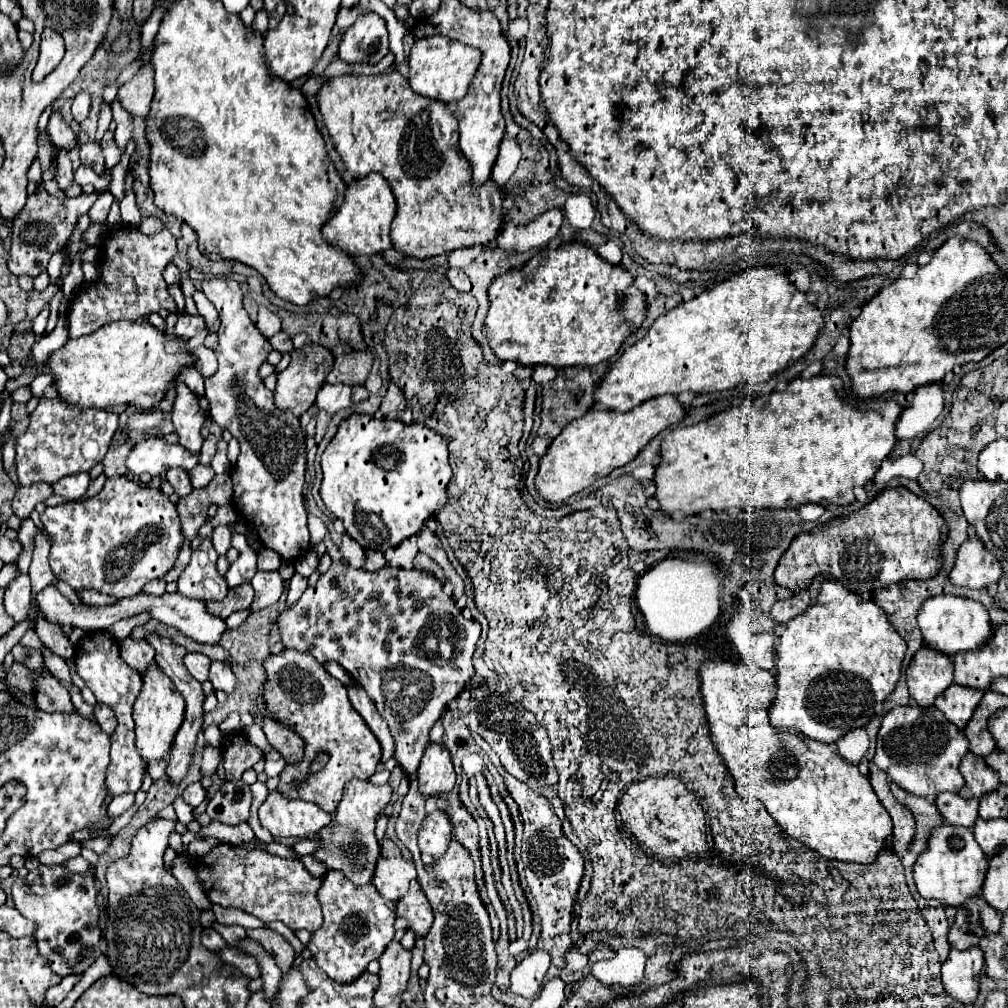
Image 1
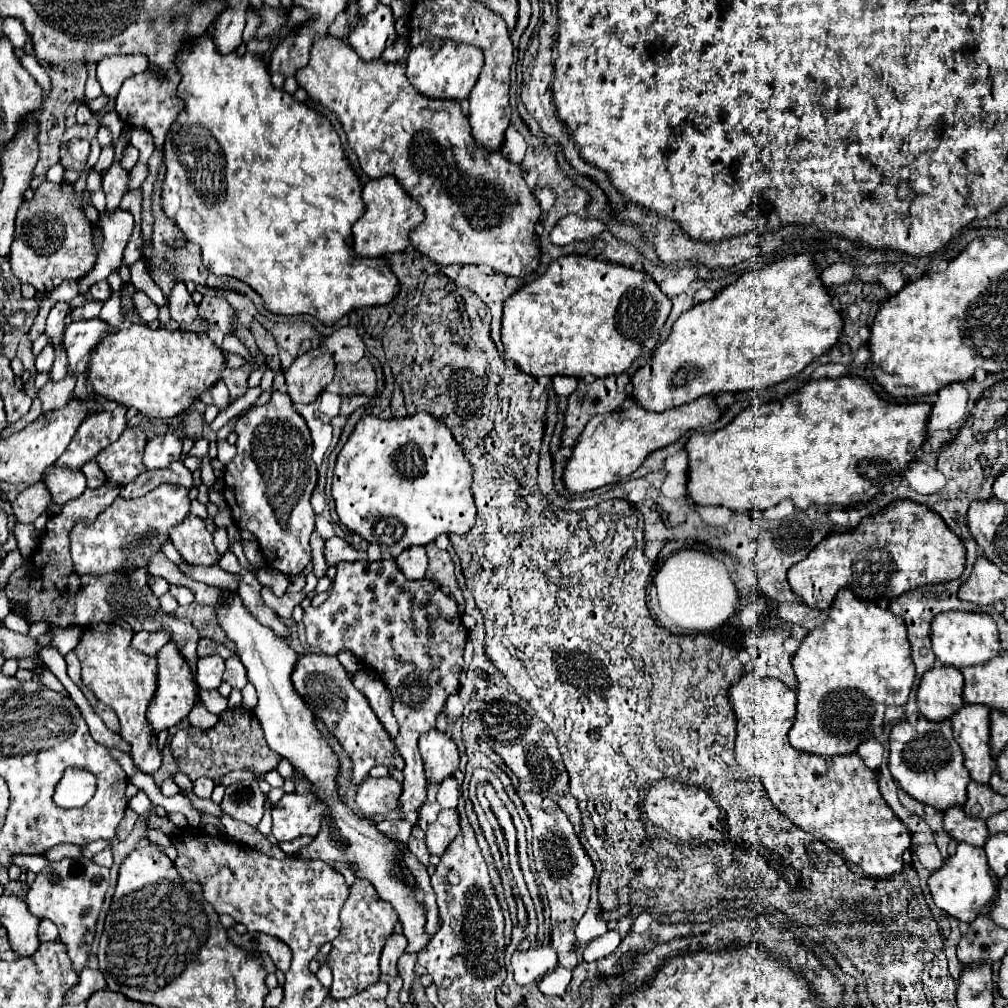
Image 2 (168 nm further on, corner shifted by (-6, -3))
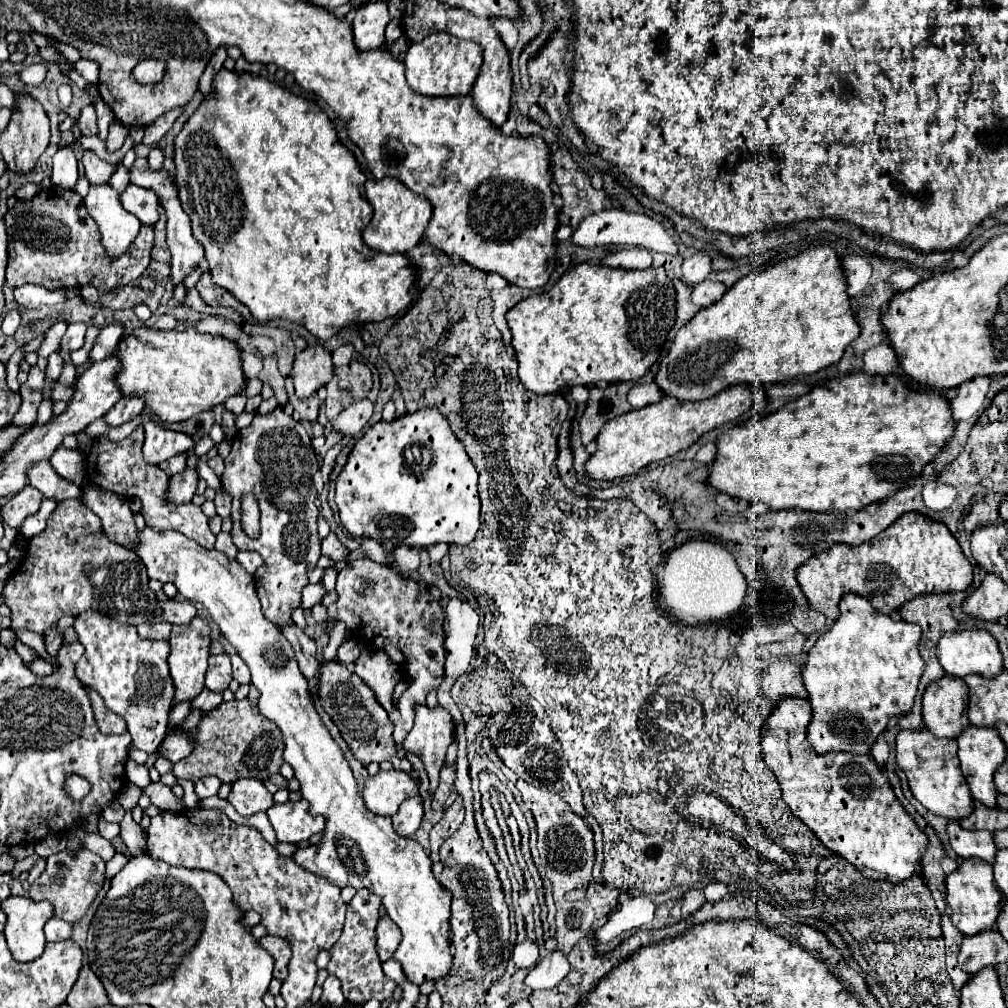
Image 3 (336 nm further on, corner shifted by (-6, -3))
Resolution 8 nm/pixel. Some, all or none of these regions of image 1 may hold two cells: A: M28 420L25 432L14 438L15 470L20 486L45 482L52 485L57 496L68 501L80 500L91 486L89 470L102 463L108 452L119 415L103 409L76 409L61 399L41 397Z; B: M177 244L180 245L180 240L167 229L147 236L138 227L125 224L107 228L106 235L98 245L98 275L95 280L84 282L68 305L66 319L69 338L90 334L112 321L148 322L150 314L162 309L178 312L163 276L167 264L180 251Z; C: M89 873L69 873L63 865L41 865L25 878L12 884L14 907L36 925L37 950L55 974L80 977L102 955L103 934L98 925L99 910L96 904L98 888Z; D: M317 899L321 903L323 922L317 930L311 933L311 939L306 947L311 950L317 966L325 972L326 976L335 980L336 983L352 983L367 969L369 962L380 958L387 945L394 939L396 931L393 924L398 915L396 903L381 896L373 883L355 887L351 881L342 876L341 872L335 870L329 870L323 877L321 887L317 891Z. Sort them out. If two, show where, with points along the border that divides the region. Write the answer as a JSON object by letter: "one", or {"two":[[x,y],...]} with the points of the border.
{"A":{"two":[[88,471],[64,475],[52,485]]},"B":"one","C":"one","D":"one"}

